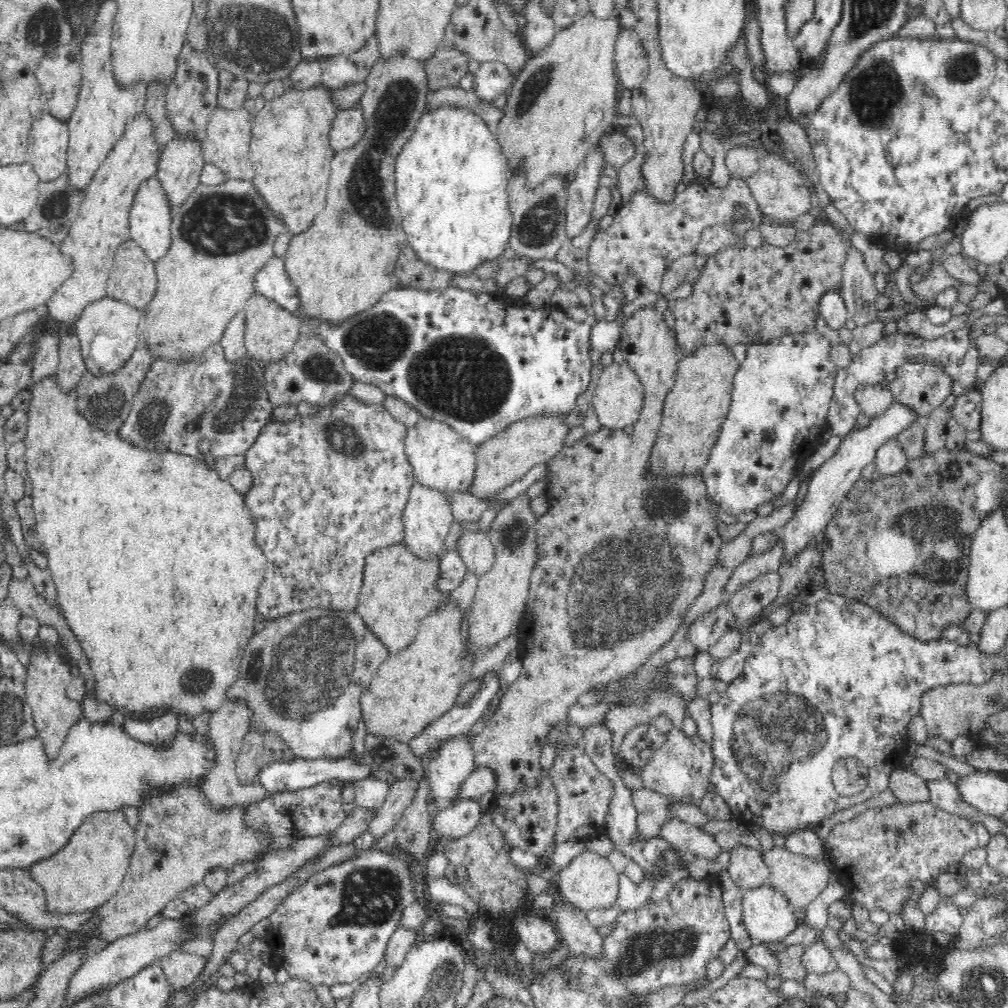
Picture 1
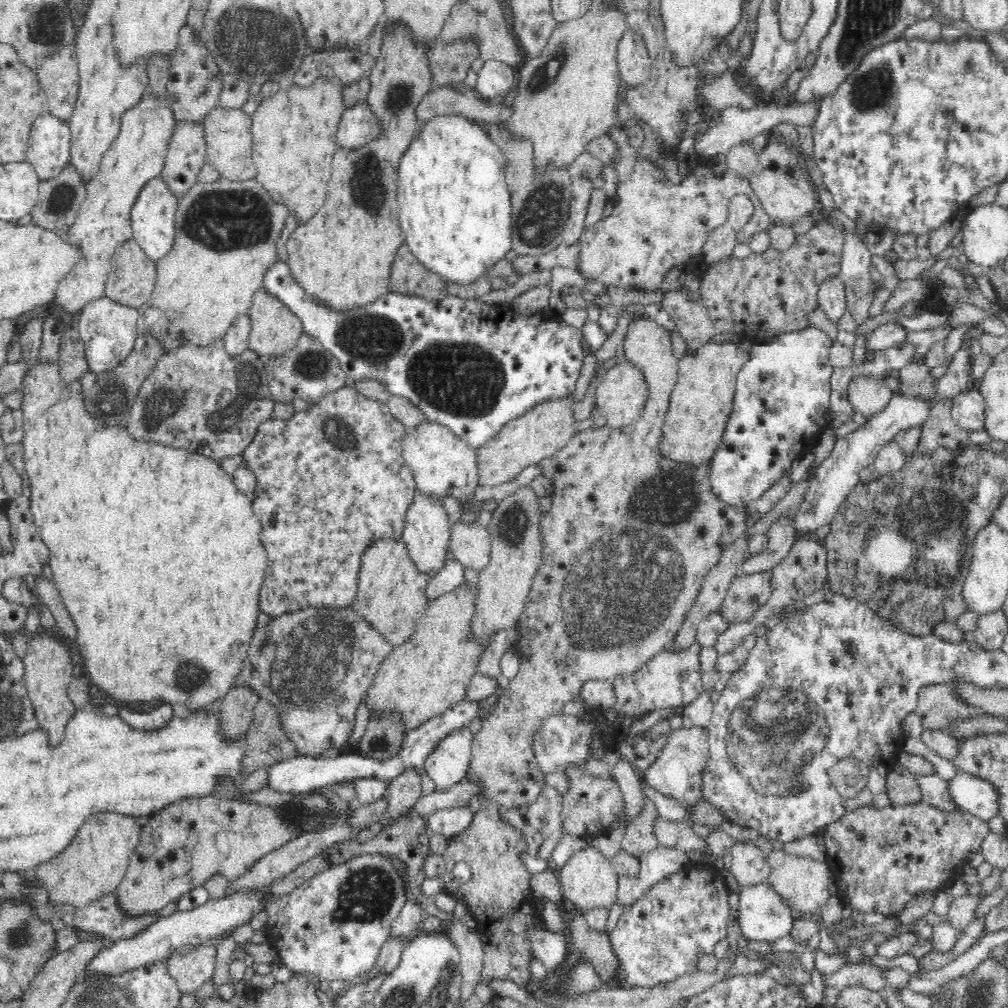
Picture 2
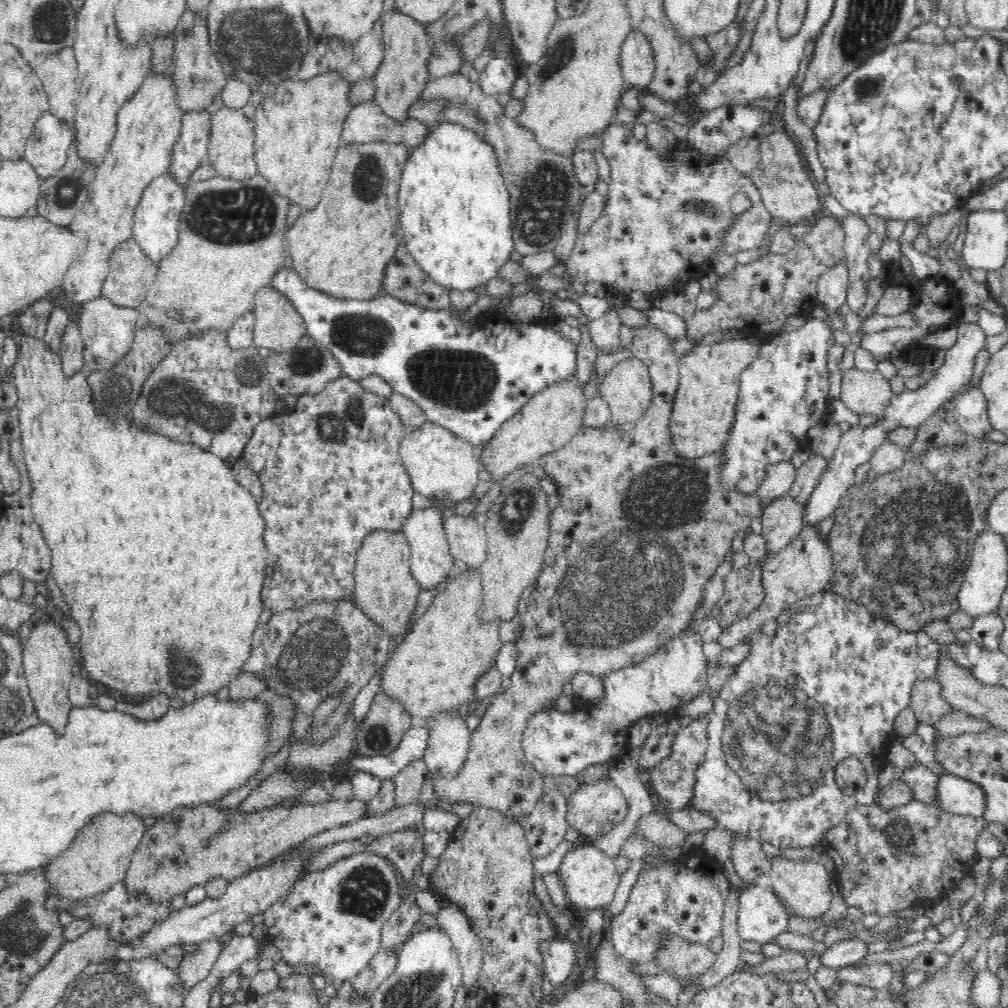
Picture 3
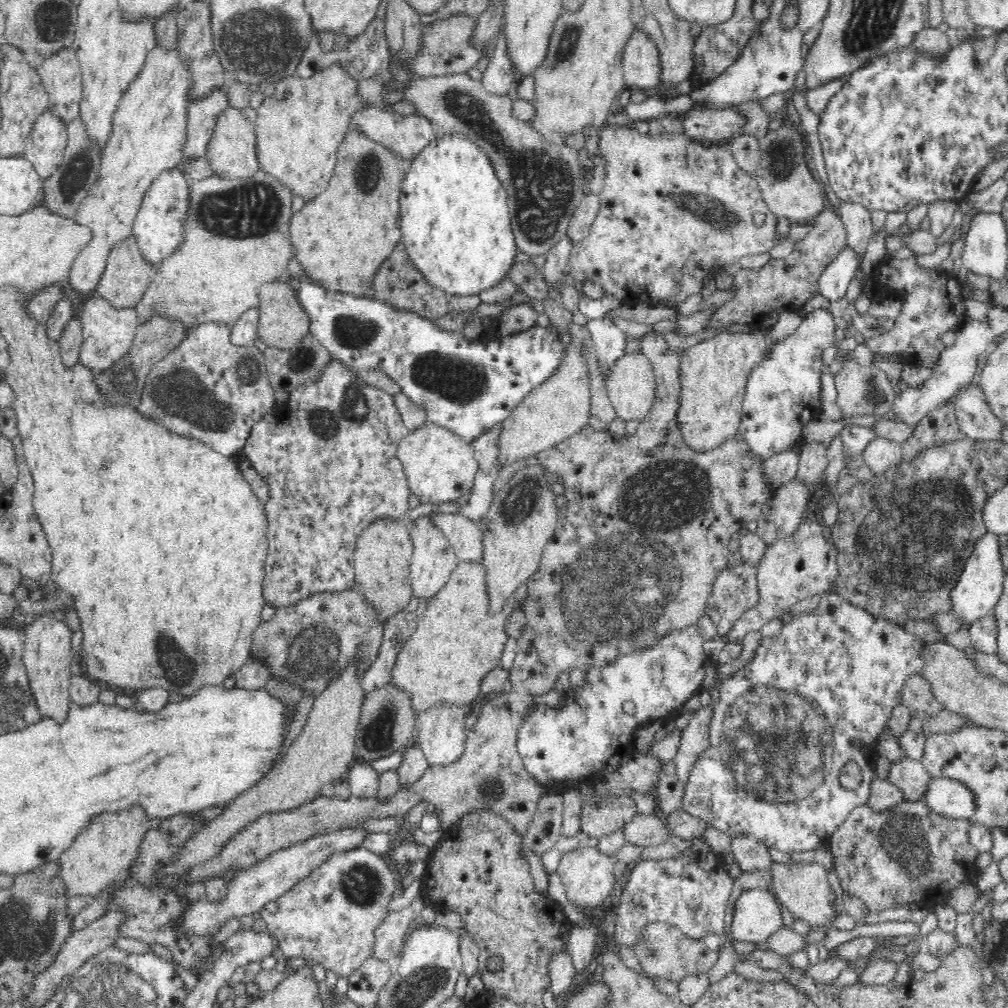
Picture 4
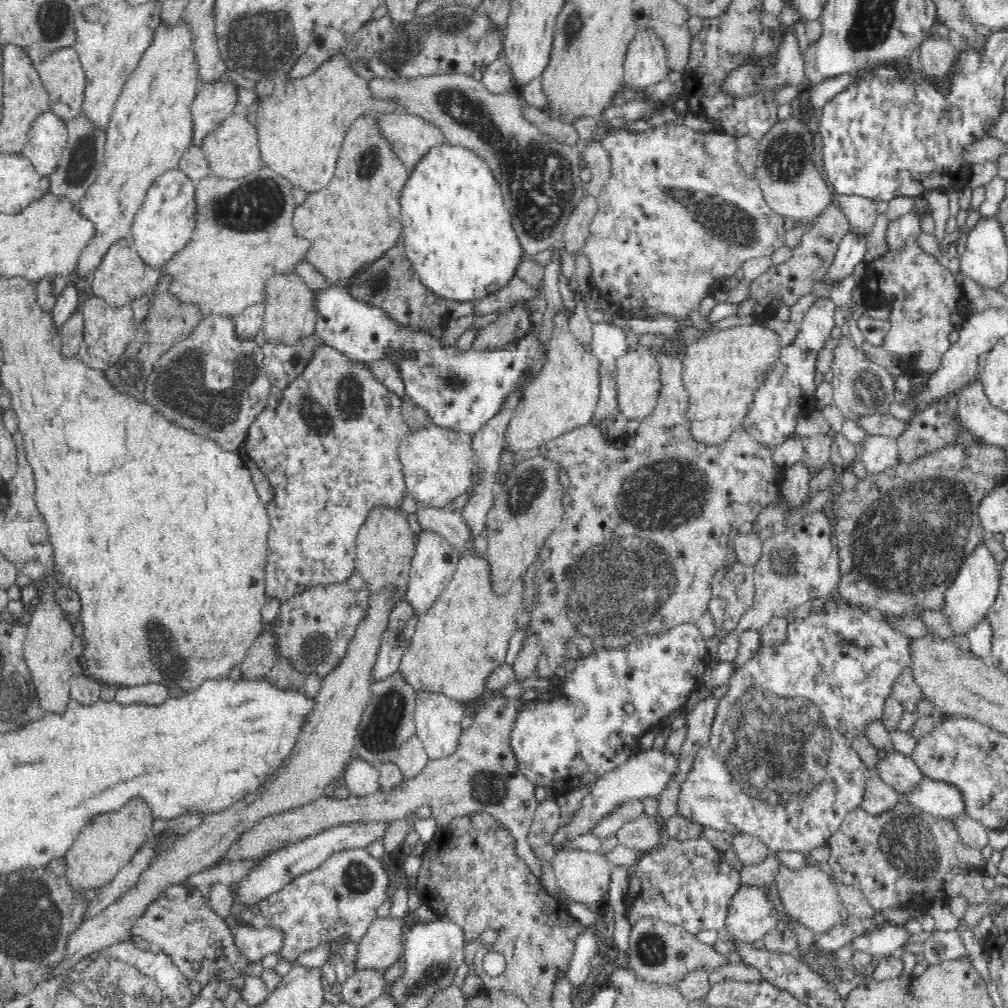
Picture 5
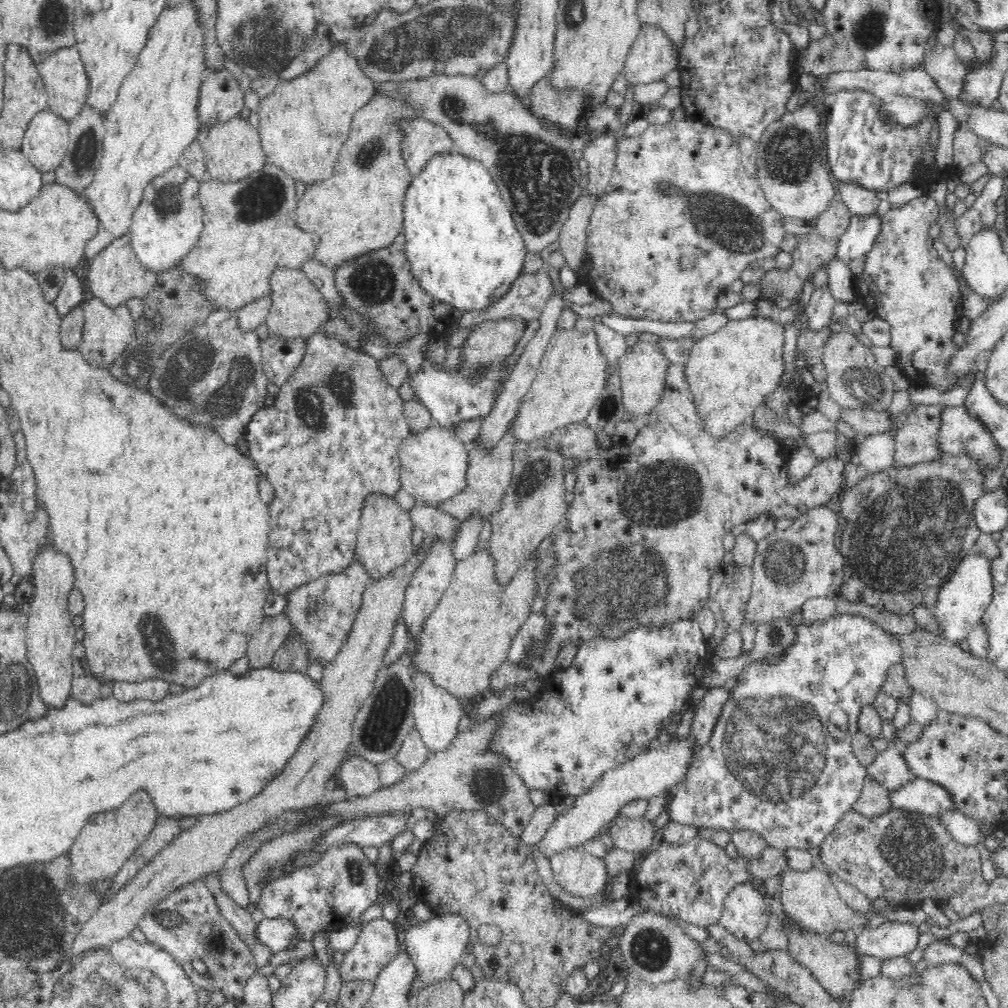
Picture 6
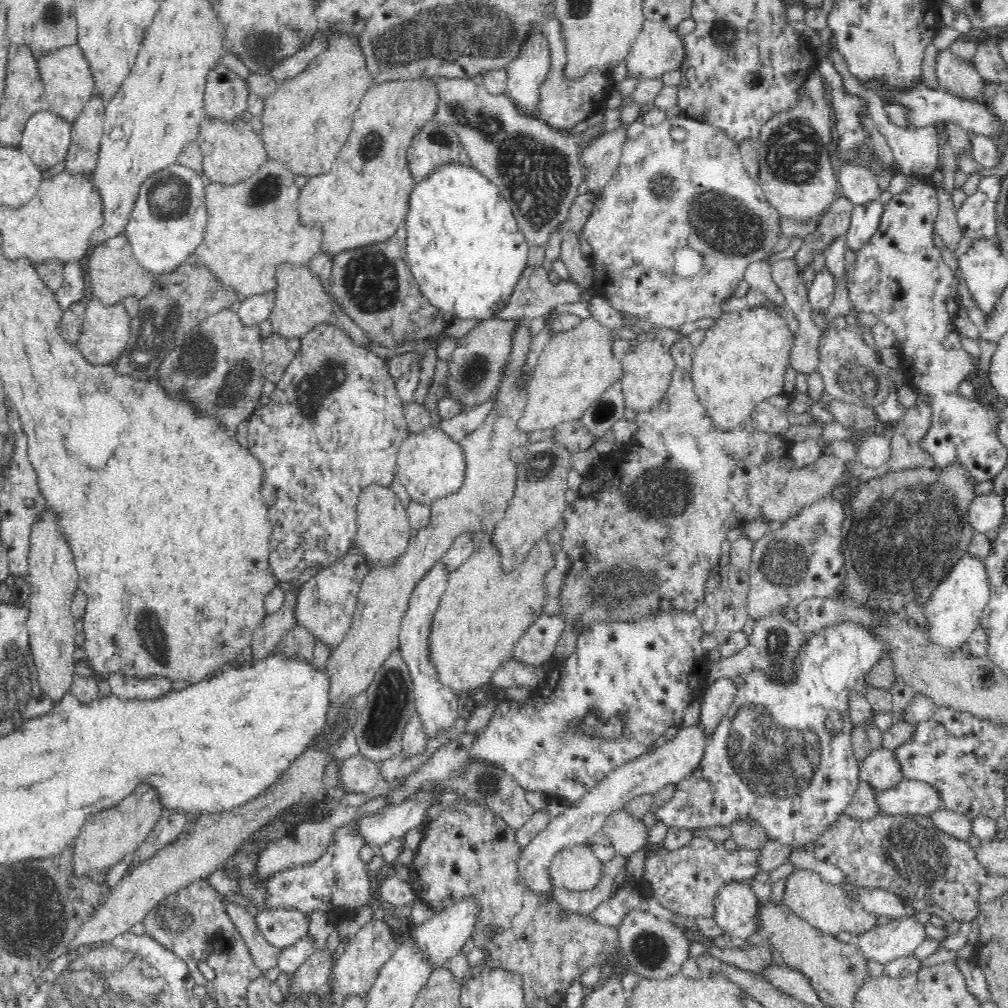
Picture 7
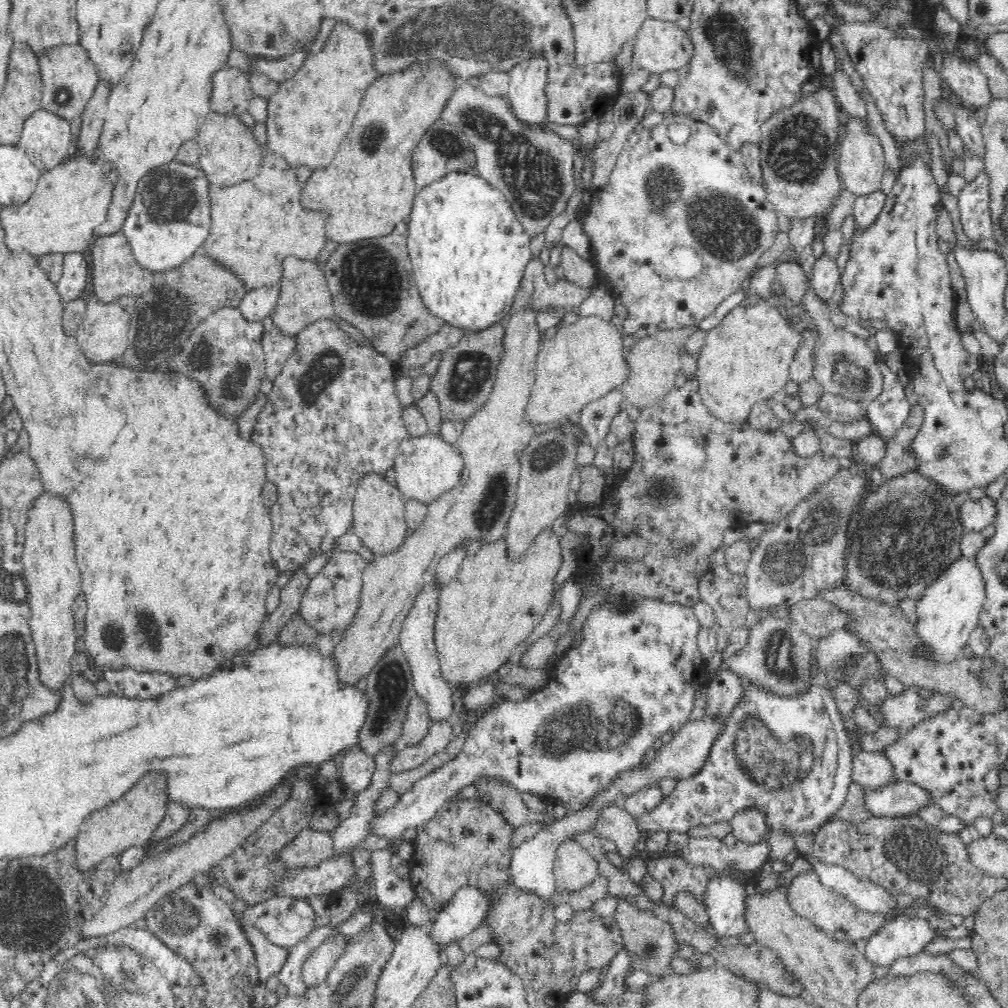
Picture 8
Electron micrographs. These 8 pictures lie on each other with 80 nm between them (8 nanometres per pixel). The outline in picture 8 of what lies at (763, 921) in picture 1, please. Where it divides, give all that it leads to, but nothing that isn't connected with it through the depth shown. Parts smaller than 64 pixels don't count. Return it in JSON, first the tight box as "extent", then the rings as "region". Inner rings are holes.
{"extent":[702,874,749,939],"region":[[[726,874],[708,880],[702,903],[714,934],[727,939],[749,932],[744,923],[744,900],[748,889]]]}

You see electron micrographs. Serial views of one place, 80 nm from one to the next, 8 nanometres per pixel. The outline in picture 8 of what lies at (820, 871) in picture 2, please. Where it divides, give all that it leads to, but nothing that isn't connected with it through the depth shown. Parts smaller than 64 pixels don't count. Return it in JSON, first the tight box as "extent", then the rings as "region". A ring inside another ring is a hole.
{"extent":[788,870,887,944],"region":[[[813,870],[794,877],[791,882],[788,890],[788,901],[790,901],[790,906],[794,912],[800,917],[808,919],[819,931],[823,931],[828,936],[842,931],[848,934],[847,941],[859,944],[859,940],[864,940],[865,944],[870,940],[870,936],[874,936],[886,922],[887,916],[884,913],[862,912],[842,895],[824,887]],[[864,926],[868,926],[868,930],[866,930],[868,938],[850,936],[850,934],[862,934]]]}

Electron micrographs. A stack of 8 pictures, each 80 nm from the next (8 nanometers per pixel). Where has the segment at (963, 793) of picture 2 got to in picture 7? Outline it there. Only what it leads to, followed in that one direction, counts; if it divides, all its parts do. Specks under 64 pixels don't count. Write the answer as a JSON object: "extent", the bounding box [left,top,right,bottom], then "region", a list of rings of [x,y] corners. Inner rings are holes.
{"extent":[875,779,943,816],"region":[[[902,779],[898,784],[875,794],[877,812],[890,816],[924,815],[943,808],[937,790],[916,780]]]}

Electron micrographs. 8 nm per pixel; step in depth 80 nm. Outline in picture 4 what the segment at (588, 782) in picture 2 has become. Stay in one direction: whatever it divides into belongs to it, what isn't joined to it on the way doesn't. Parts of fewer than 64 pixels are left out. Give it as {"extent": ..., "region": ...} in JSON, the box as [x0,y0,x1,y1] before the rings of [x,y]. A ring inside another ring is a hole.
{"extent":[580,791,636,838],"region":[[[595,791],[591,795],[584,795],[582,799],[582,812],[580,814],[581,830],[592,837],[602,838],[602,836],[608,836],[612,834],[618,828],[622,828],[627,822],[630,822],[636,815],[636,803],[634,799],[629,796],[608,798],[608,802],[604,802],[603,806],[593,806],[592,798],[595,795]]]}

